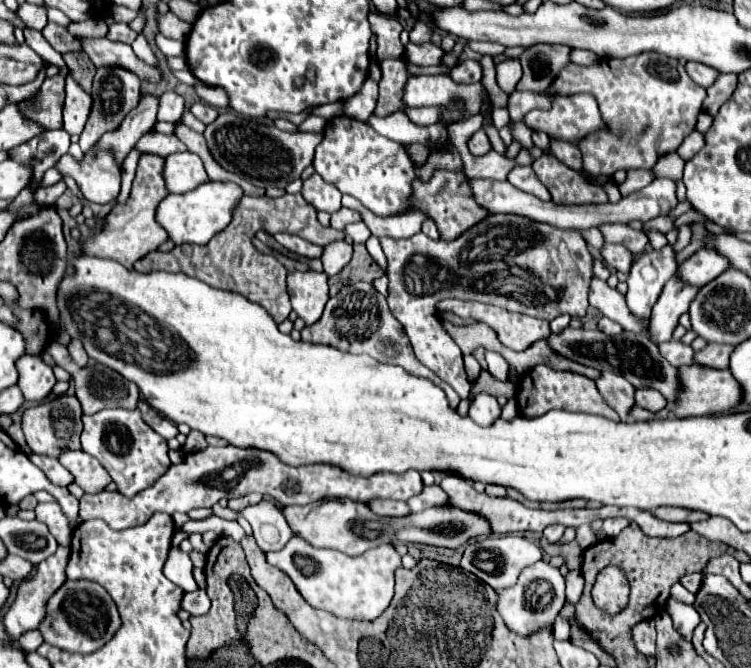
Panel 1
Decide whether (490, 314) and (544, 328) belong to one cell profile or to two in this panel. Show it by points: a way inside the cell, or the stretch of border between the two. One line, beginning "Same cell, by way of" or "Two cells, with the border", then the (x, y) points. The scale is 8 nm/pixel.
Same cell, by way of (491, 317), (542, 333)

